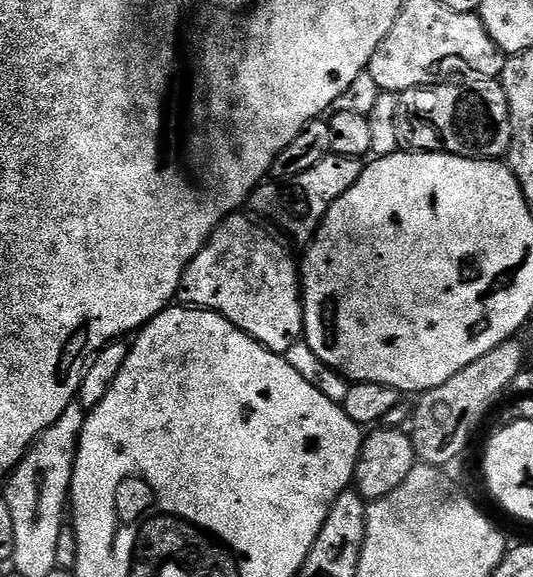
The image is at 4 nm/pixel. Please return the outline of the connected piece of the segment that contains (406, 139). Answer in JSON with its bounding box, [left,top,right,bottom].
[395,78,511,160]

